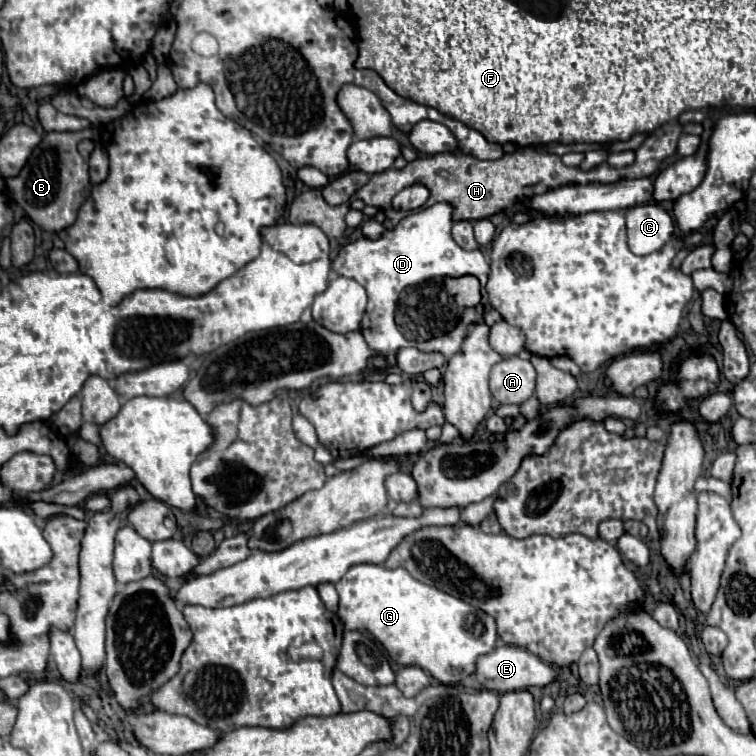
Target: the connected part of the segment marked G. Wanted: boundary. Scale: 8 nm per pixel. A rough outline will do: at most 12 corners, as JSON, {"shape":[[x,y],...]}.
{"shape":[[354,565],[344,629],[444,685],[496,645],[482,609],[406,569]]}

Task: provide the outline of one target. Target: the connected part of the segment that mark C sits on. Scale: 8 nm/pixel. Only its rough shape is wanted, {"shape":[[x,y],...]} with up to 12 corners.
{"shape":[[658,203],[626,211],[630,251],[648,255],[672,237]]}

